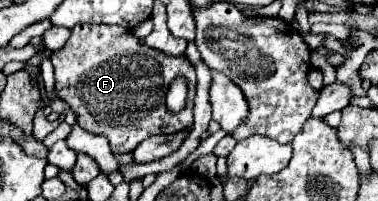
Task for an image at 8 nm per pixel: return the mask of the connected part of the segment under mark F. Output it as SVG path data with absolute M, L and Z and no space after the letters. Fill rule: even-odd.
M77 24L67 44L51 54L51 64L55 66L59 96L77 114L77 124L87 132L105 136L113 154L133 152L153 134L173 134L193 126L195 66L185 54L165 56L165 52L145 46L127 28ZM175 76L185 76L189 82L187 110L181 114L169 114L165 108L165 94Z

